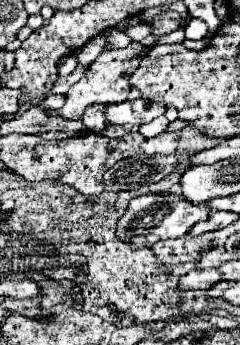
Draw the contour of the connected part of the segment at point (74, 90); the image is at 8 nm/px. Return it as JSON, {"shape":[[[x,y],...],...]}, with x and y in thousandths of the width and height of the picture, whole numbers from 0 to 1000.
{"shape":[[[546,122],[529,139],[446,139],[429,145],[404,174],[363,197],[354,220],[304,243],[279,267],[279,296],[271,307],[246,319],[246,330],[279,348],[338,348],[346,325],[363,307],[379,301],[446,301],[446,296],[521,296],[538,278],[538,220],[546,209],[571,197],[571,186],[588,180],[588,168],[604,162],[613,139],[588,133],[579,122]]]}

